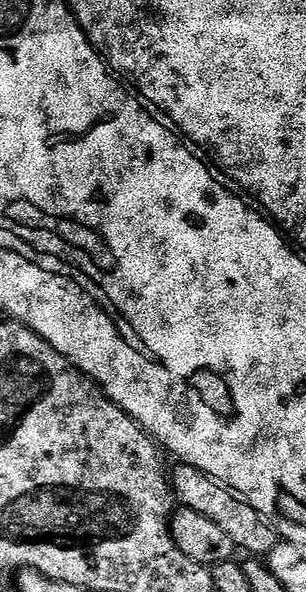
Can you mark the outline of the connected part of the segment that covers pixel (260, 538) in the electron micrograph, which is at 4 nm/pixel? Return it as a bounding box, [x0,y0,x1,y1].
[172,463,280,555]

